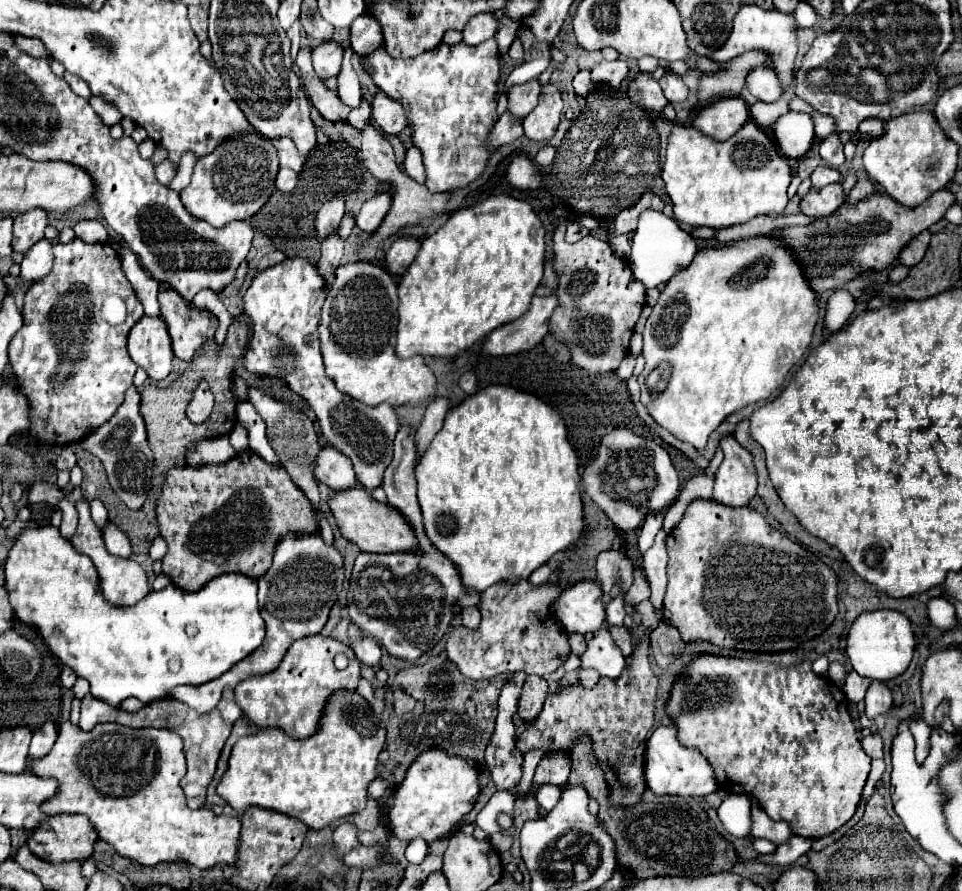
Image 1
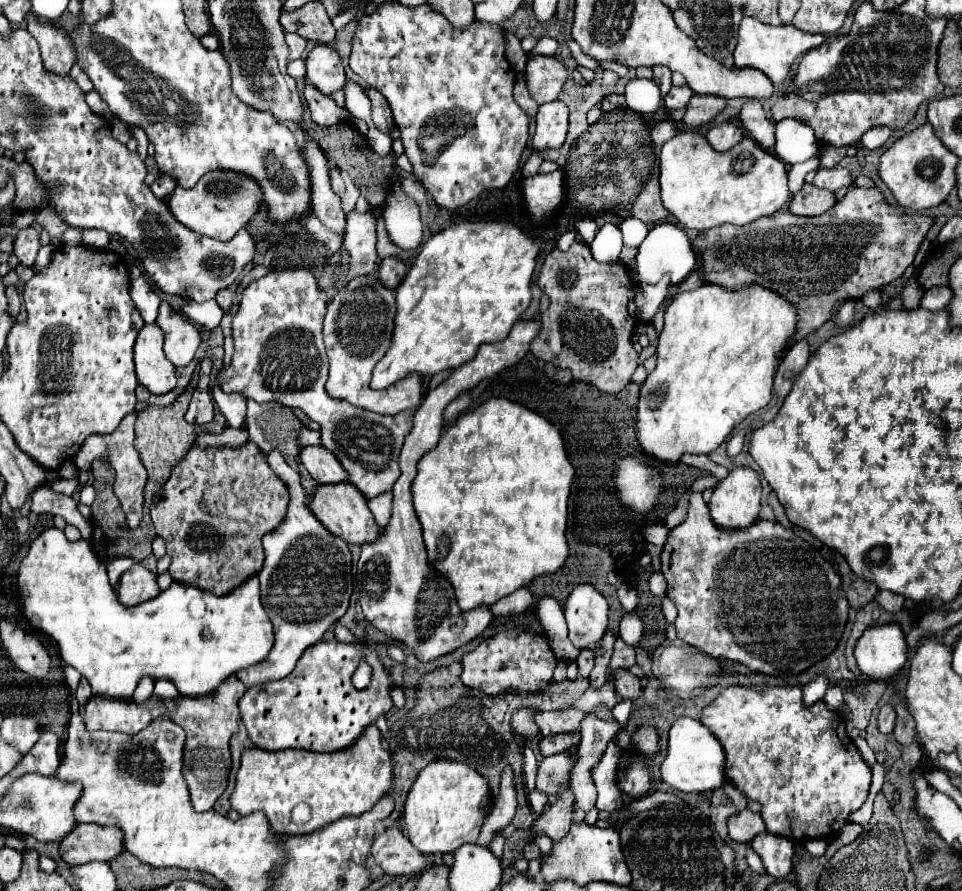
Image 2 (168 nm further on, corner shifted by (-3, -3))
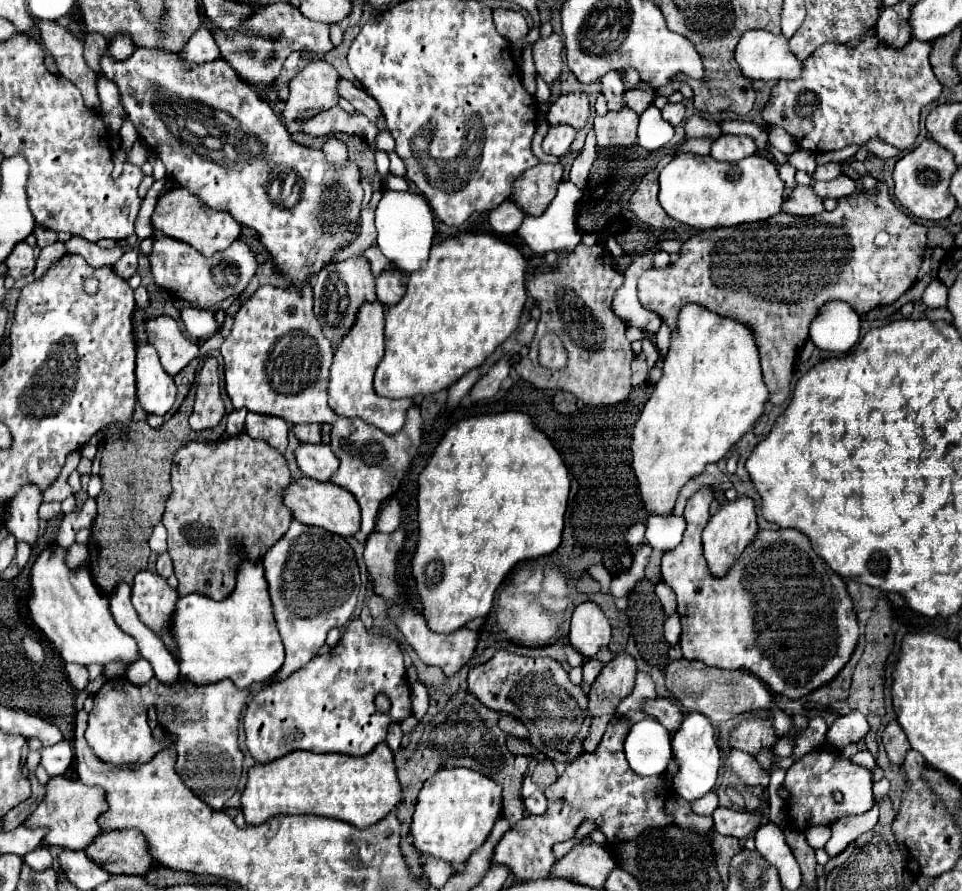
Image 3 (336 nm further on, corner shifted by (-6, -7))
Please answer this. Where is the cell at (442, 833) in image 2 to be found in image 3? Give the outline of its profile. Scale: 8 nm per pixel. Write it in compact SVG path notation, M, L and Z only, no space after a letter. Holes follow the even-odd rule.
M463 767L437 771L423 789L413 813L411 837L413 845L435 859L463 865L469 855L479 849L491 833L495 821L501 817L501 787L493 779Z

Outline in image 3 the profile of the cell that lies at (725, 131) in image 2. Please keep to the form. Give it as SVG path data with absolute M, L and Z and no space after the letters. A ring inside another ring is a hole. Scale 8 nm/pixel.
M721 135L713 145L711 145L711 157L717 161L739 161L749 155L757 153L757 145L753 139L741 135Z

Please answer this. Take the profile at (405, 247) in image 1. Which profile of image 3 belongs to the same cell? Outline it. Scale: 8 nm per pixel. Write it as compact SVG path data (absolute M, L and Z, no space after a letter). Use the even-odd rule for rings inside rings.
M387 269L377 277L377 299L385 307L391 307L399 303L399 299L405 295L407 275L399 269Z

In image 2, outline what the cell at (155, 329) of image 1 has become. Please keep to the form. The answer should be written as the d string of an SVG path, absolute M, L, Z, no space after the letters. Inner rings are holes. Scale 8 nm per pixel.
M156 323L144 325L134 345L134 363L138 381L158 395L168 393L176 385L174 365L166 359L162 345L164 345L164 333Z

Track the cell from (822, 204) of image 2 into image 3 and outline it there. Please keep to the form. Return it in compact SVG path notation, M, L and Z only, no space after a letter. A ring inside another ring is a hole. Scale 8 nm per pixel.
M797 185L783 201L783 211L789 215L815 215L823 211L823 199L811 187Z

